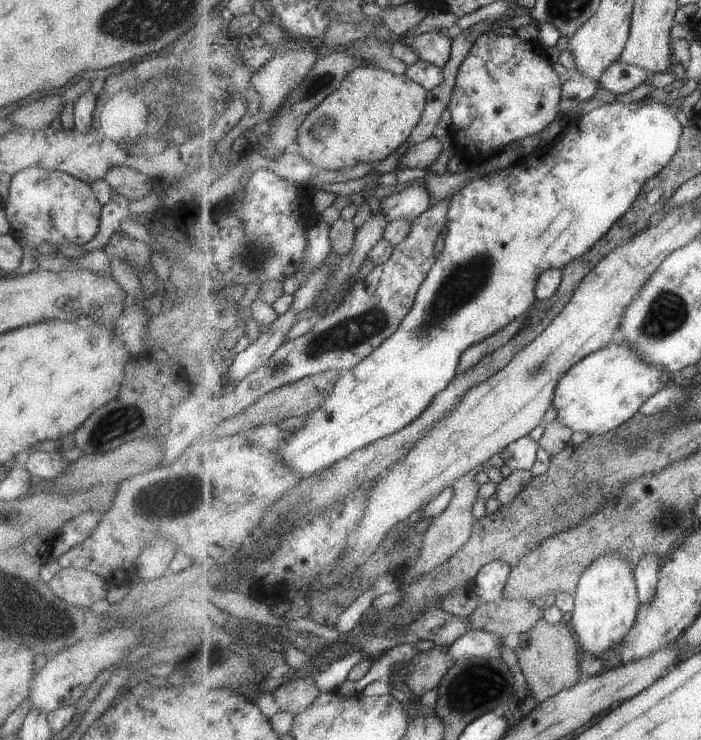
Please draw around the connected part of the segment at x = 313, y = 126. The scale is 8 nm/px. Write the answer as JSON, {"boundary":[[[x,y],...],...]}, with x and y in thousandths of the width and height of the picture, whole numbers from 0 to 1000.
{"boundary":[[[515,89],[492,103],[486,118],[448,146],[429,169],[419,203],[449,228],[498,230],[509,222],[535,223],[558,207],[571,207],[582,196],[585,184],[599,166],[608,146],[611,122],[579,100]]]}

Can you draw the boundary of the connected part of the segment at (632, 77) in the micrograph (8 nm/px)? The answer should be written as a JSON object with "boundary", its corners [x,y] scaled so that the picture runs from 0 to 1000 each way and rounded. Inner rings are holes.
{"boundary":[[[882,81],[860,97],[857,118],[877,128],[887,128],[914,116],[929,103],[932,103],[932,97],[923,97],[912,89],[892,86]]]}

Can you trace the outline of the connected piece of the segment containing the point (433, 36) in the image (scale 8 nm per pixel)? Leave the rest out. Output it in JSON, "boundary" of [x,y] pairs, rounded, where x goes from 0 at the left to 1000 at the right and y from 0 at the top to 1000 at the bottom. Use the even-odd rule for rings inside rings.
{"boundary":[[[586,41],[576,46],[555,43],[555,51],[538,51],[538,54],[541,62],[555,70],[561,58],[566,57],[595,74],[598,82],[622,86],[626,92],[635,92],[645,78],[646,55],[641,49],[619,41],[601,46],[589,45]]]}

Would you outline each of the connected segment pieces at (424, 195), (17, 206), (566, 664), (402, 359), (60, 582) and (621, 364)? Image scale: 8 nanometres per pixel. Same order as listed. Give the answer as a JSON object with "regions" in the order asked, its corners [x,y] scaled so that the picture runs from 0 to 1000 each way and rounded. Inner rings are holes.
{"regions":[[[[592,246],[581,251],[569,262],[561,262],[544,270],[544,281],[552,300],[563,300],[568,295],[581,295],[589,300],[615,280],[615,262],[606,250]]],[[[39,226],[13,243],[3,282],[13,300],[13,315],[21,323],[36,322],[50,334],[58,327],[116,332],[133,324],[141,308],[144,281],[127,250],[116,243],[88,232]]],[[[773,838],[760,851],[743,857],[743,870],[738,872],[735,880],[752,924],[767,950],[820,927],[835,916],[829,908],[830,880],[823,859],[809,842],[783,843]]],[[[966,134],[960,141],[949,141],[943,138],[930,138],[929,141],[917,141],[913,136],[902,139],[867,139],[847,146],[827,157],[819,172],[803,172],[800,182],[787,193],[776,197],[767,197],[750,214],[736,218],[720,227],[703,231],[690,238],[669,246],[658,257],[652,258],[643,268],[643,276],[639,286],[639,301],[636,324],[633,336],[625,343],[623,354],[612,368],[606,381],[601,385],[599,393],[595,396],[593,408],[589,412],[588,420],[578,427],[578,432],[572,436],[569,446],[561,454],[556,454],[529,481],[525,481],[496,501],[489,503],[486,511],[479,516],[479,523],[472,535],[447,557],[439,557],[435,562],[434,574],[418,586],[401,608],[401,616],[407,622],[409,630],[415,630],[418,635],[424,635],[427,641],[435,641],[444,645],[449,638],[475,630],[479,624],[495,619],[498,614],[529,600],[538,595],[555,589],[569,581],[575,581],[578,576],[586,573],[593,565],[598,565],[612,547],[618,543],[628,530],[632,530],[641,519],[646,516],[652,508],[658,482],[662,476],[673,466],[698,457],[706,449],[712,449],[715,443],[726,441],[732,432],[746,427],[749,422],[759,418],[765,409],[766,400],[763,397],[766,389],[766,378],[775,368],[786,364],[805,364],[817,351],[835,346],[849,330],[874,308],[874,304],[892,292],[892,286],[906,276],[909,265],[914,262],[914,257],[920,249],[937,238],[949,224],[957,219],[966,203],[969,203],[970,192],[974,182],[974,168],[969,162],[969,149],[974,143],[974,135]]],[[[88,768],[70,784],[67,792],[77,805],[96,816],[128,822],[153,803],[154,786],[123,770]]],[[[874,464],[836,481],[829,489],[823,489],[795,519],[789,543],[795,553],[795,564],[803,576],[809,576],[820,584],[837,584],[842,589],[860,589],[869,581],[886,576],[889,570],[894,570],[897,565],[906,562],[919,543],[926,541],[932,532],[937,532],[940,524],[946,524],[951,514],[954,514],[954,505],[949,503],[946,495],[929,495],[926,489],[914,486],[912,478],[897,465]]]]}

